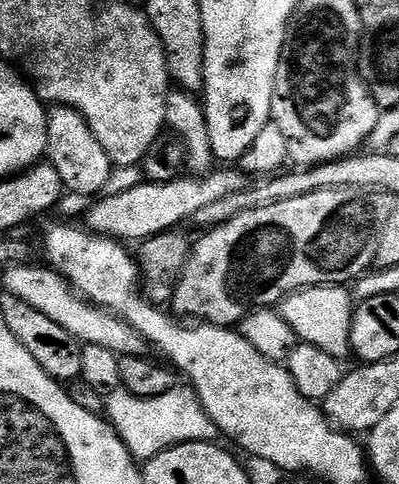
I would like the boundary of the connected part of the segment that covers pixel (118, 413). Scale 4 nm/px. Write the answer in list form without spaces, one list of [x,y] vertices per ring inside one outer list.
[[[177,387],[154,399],[138,399],[130,395],[130,391],[115,389],[106,397],[106,420],[116,430],[130,455],[140,463],[146,463],[175,445],[191,441],[215,442],[218,437],[216,425],[210,415],[206,415],[198,395],[190,387]]]

